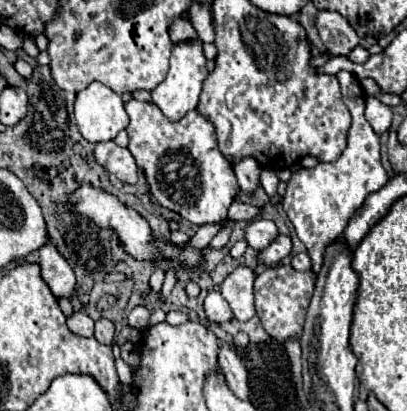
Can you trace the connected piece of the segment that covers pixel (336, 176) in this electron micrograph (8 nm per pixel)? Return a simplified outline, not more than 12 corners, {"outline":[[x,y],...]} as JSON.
{"outline":[[336,73],[352,115],[334,163],[296,169],[282,197],[312,273],[388,181],[366,93]]}

